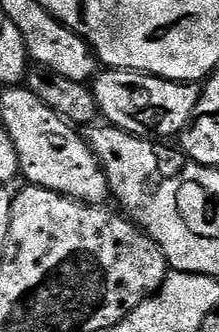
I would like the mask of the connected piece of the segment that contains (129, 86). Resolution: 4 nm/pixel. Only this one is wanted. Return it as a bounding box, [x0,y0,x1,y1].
[94,70,197,142]

